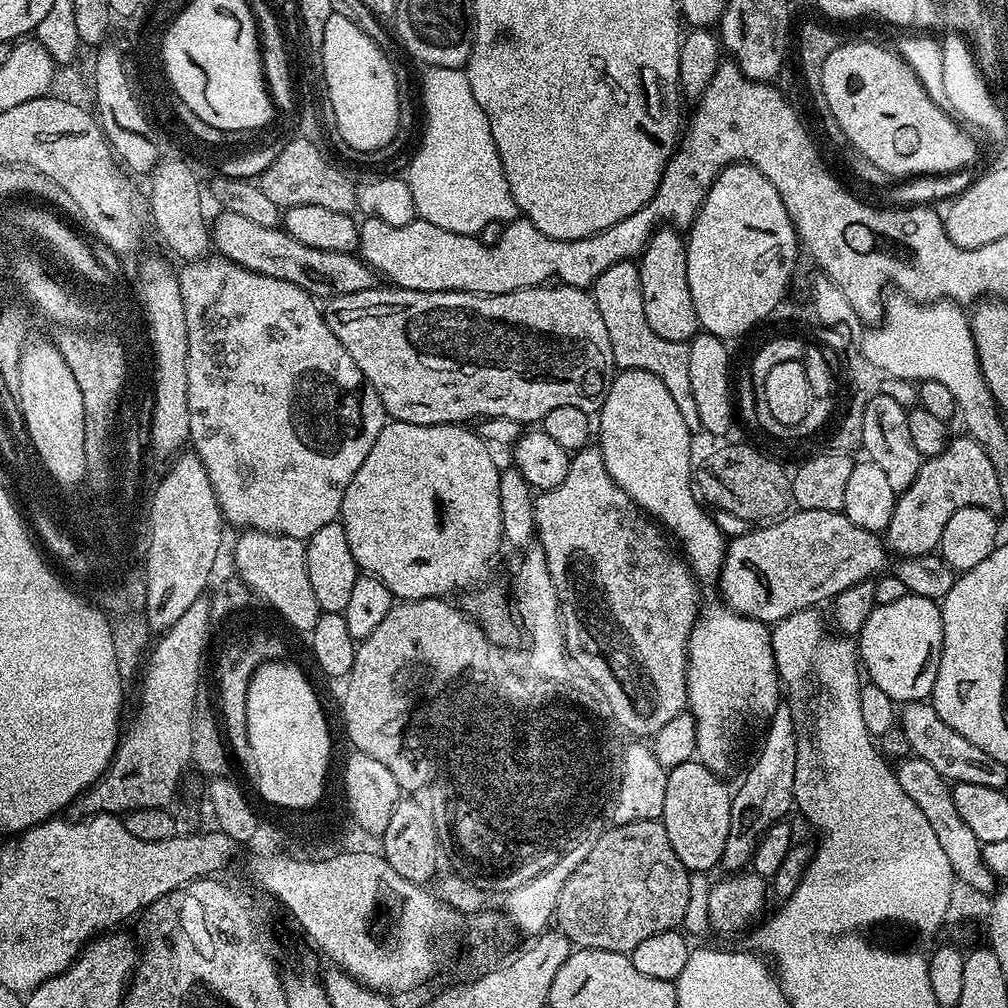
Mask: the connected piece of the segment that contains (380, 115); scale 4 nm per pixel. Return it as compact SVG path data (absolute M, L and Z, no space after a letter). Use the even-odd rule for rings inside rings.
M333 14L326 19L322 58L325 85L328 88L330 106L333 107L334 129L340 135L341 142L356 152L376 152L379 148L388 148L399 130L399 98L402 93L392 85L392 72L388 72L388 64L384 64L384 56L376 52L374 42L352 21L350 15Z

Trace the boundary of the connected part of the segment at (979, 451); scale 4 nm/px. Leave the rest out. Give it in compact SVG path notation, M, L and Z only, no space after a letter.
M961 434L953 435L947 446L936 456L929 456L921 463L918 470L918 478L905 492L899 493L894 506L894 518L890 518L890 526L886 533L886 544L893 553L901 552L901 557L927 556L933 550L940 547L940 530L944 527L946 511L944 504L948 507L949 513L957 512L963 508L984 508L993 514L999 513L1000 507L1005 507L1005 500L1002 498L1002 486L996 473L994 462L990 462L988 451L979 444L972 436Z

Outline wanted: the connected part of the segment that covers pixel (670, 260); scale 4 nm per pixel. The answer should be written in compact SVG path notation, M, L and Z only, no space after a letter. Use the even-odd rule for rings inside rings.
M671 226L657 228L638 257L642 310L646 310L646 322L650 322L650 330L654 330L658 338L687 342L700 328L698 314L694 310L694 298L690 298L687 261L688 245L685 237Z

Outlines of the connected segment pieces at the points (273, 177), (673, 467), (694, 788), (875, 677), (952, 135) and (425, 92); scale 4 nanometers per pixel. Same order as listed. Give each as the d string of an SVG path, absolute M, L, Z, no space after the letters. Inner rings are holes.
M288 140L281 153L264 173L258 177L258 185L266 198L277 204L280 210L294 206L326 206L326 210L338 210L349 214L357 211L356 184L340 166L328 167L317 156L315 146L308 142Z
M630 368L617 371L613 375L612 384L604 395L604 404L598 413L598 440L599 436L598 447L610 478L675 541L697 581L715 581L719 577L720 567L724 564L724 554L720 549L725 547L726 537L716 525L713 513L698 499L697 489L694 487L694 460L692 464L694 432L686 426L678 405L674 403L674 398L670 398L670 390L662 386L662 378L646 370ZM696 544L713 544L717 552L713 554L712 560L707 560L696 549Z
M695 759L667 769L667 774L666 806L662 817L662 823L666 826L666 838L670 838L670 846L674 848L674 854L689 873L708 872L712 867L720 864L722 850L726 848L726 834L730 834L732 792L720 781L723 779L717 778Z
M909 594L898 598L898 602L873 607L858 633L858 660L874 686L905 705L931 697L943 645L940 604Z
M864 40L857 44L843 42L823 65L823 91L847 143L866 154L889 178L923 178L967 169L976 156L975 142L947 116L943 107L935 104L933 93L920 80L917 69L910 67L899 52L888 48Z
M431 66L425 67L423 71L424 77L420 80L420 98L418 96L418 100L420 104L424 103L424 112L422 108L424 137L421 138L420 149L413 154L412 161L408 164L408 173L406 173L410 194L414 194L417 217L426 222L434 222L434 226L442 226L442 230L450 230L454 234L466 234L467 236L476 236L483 228L488 228L491 224L500 226L505 222L517 219L516 203L510 194L510 186L506 182L506 174L502 170L502 162L498 158L498 150L494 146L494 134L490 134L490 122L486 122L486 114L482 114L482 106L478 106L478 101L474 98L474 90L470 90L467 71L464 68L434 68Z

